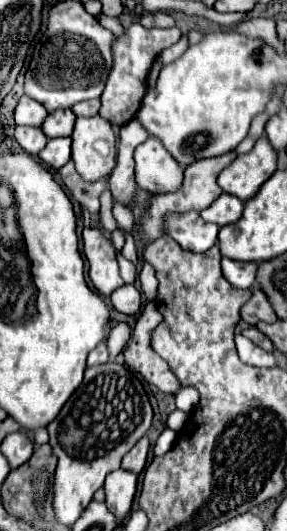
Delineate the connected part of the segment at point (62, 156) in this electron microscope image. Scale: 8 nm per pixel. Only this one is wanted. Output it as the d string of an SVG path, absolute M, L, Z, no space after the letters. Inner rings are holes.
M49 139L45 149L39 153L39 159L53 169L61 169L71 159L71 139Z

